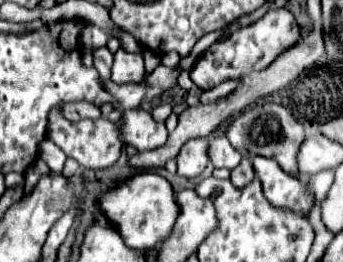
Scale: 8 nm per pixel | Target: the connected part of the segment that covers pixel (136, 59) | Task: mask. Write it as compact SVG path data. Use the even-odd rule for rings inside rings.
M118 49L114 53L112 77L114 83L140 83L144 79L144 61L140 53L128 53Z

